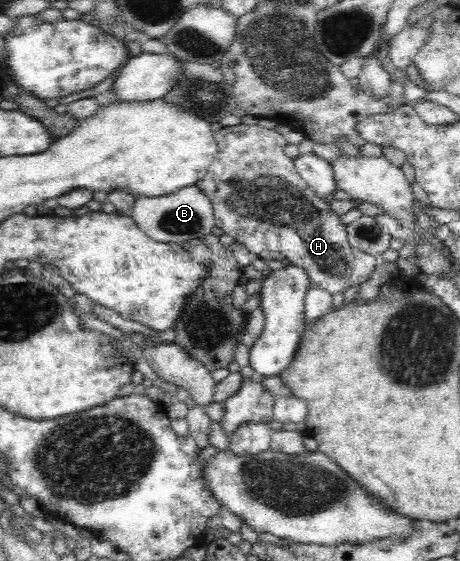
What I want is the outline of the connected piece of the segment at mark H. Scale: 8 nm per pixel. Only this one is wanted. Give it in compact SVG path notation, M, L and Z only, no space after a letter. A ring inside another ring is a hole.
M237 124L224 126L215 133L218 153L204 175L202 181L195 183L208 197L213 205L216 225L230 235L234 241L242 243L250 253L262 251L278 251L288 257L292 264L304 268L310 276L311 286L324 289L332 295L343 293L347 296L365 284L377 265L377 257L356 249L347 240L346 226L340 216L330 210L328 199L318 194L302 179L293 159L290 159L284 148L288 141L275 129L267 129L256 125ZM252 218L260 223L270 223L282 229L292 229L292 233L252 233Z

